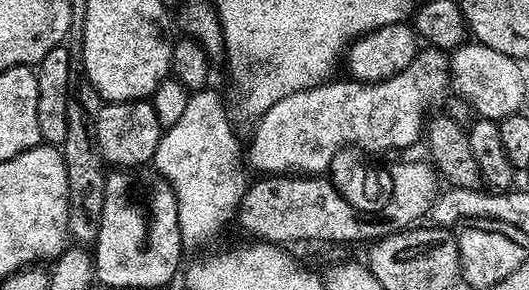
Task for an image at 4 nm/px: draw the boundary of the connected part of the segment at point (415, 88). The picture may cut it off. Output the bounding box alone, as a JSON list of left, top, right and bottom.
[248,49,450,177]

